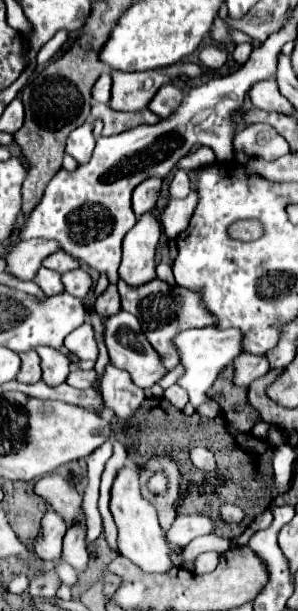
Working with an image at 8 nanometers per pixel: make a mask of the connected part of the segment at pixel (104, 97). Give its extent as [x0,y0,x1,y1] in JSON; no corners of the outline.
[93,73,111,103]

